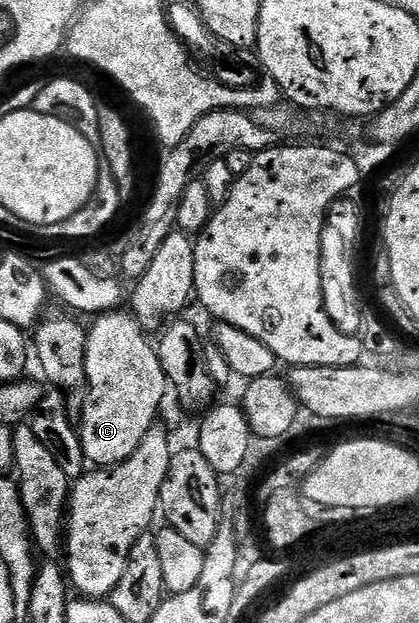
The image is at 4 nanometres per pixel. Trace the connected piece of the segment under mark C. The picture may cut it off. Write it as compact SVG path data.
M110 311L99 315L93 322L95 324L89 325L86 334L86 405L82 408L80 435L82 449L91 465L113 466L124 462L134 453L144 434L148 434L150 427L159 419L158 411L162 408L162 399L166 392L168 394L168 381L151 337L143 331L142 325L129 311Z

